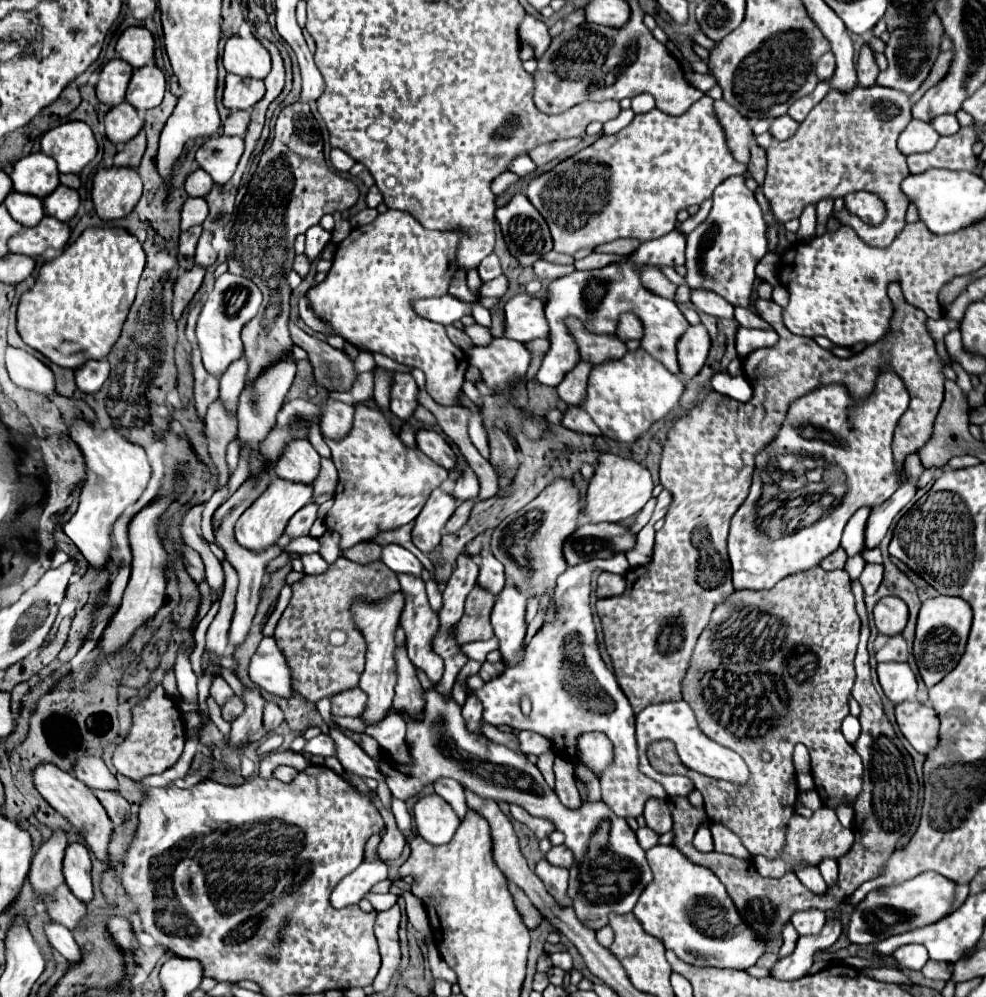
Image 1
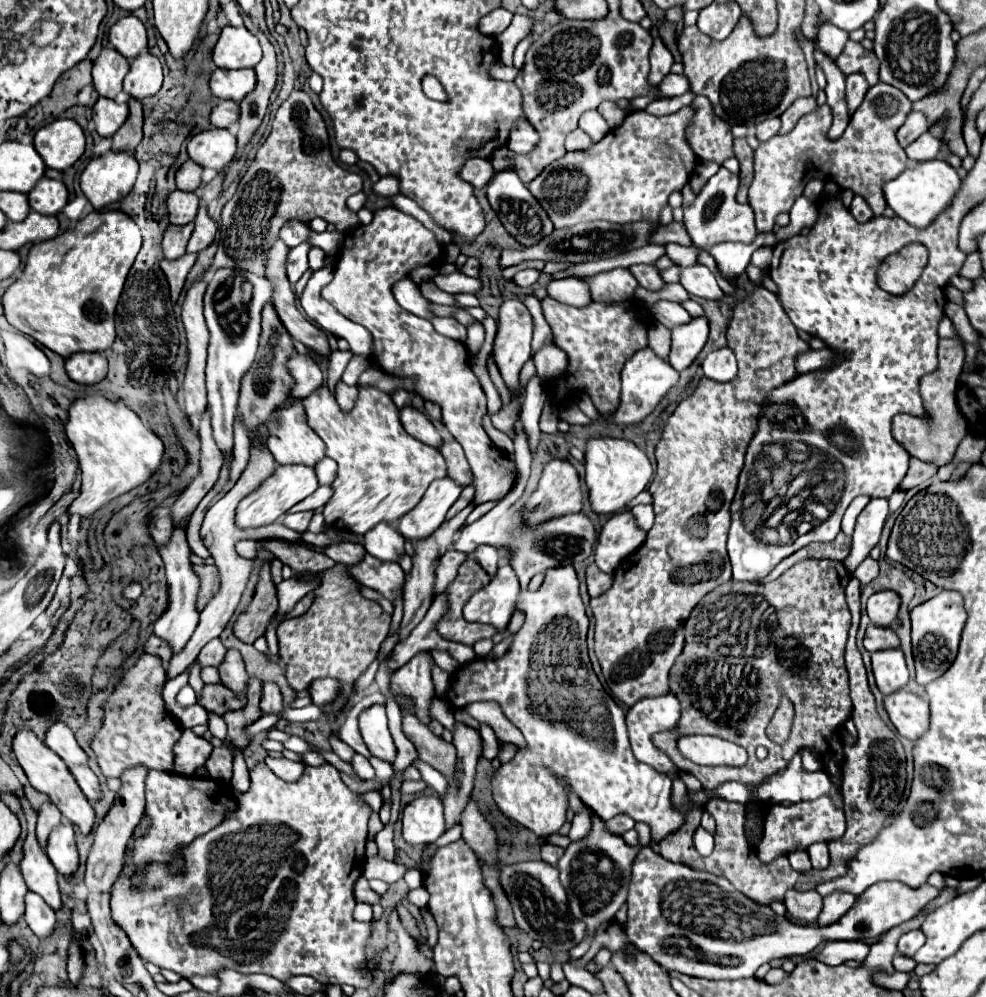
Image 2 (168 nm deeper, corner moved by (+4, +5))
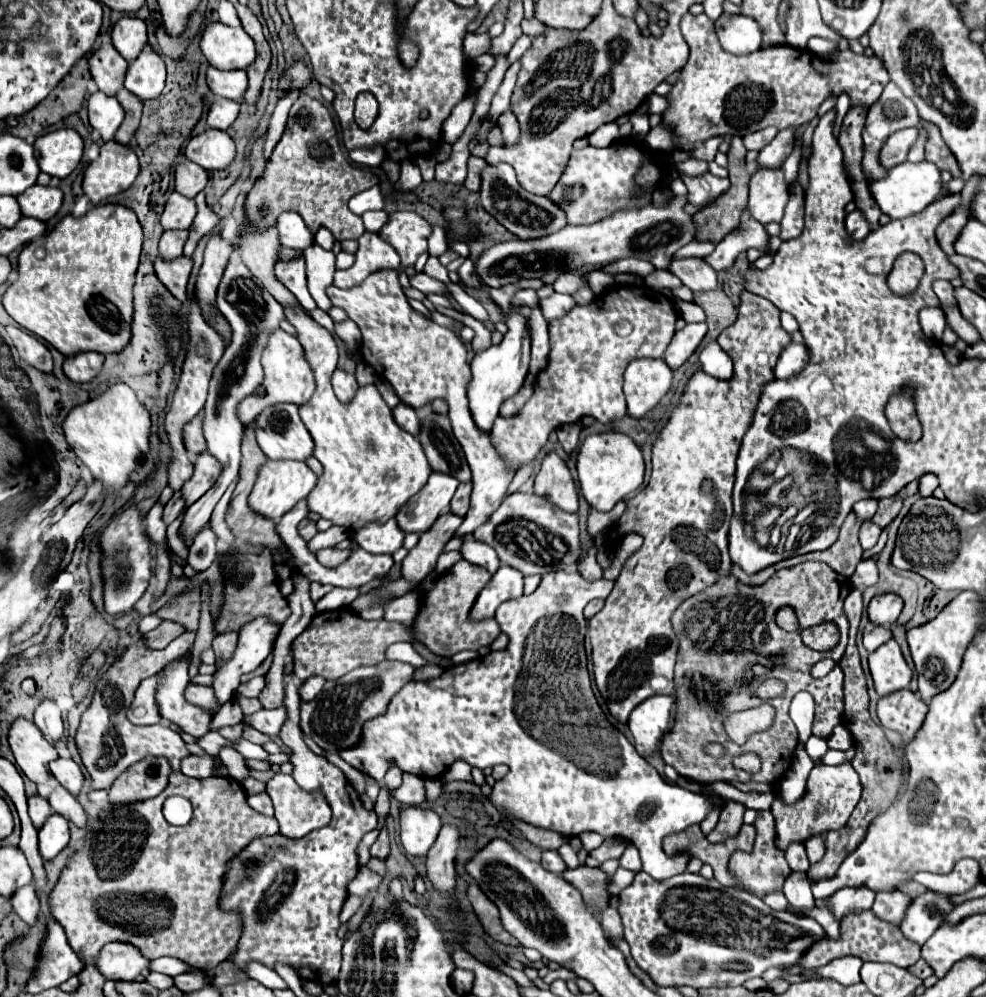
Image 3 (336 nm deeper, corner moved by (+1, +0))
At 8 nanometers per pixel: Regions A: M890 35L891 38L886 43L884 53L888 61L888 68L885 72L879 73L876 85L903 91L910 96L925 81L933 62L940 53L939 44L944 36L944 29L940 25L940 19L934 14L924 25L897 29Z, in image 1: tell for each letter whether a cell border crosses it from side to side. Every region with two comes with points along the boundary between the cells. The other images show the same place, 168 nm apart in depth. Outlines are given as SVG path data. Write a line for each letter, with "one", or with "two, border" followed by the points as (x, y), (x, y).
A: one

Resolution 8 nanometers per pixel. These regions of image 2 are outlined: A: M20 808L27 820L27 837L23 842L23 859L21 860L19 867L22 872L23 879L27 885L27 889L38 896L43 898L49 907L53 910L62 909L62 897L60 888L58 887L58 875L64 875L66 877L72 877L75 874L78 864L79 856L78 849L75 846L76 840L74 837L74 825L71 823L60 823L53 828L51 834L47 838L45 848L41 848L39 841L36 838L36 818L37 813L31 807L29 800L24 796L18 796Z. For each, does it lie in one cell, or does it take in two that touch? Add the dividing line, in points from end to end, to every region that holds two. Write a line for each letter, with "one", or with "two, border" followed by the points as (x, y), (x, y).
A: two, border (44, 848), (43, 850), (47, 858), (58, 874)

